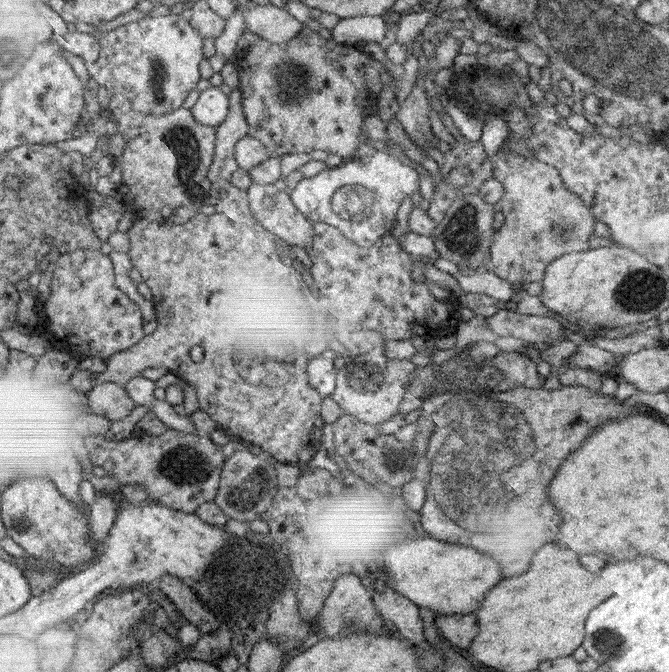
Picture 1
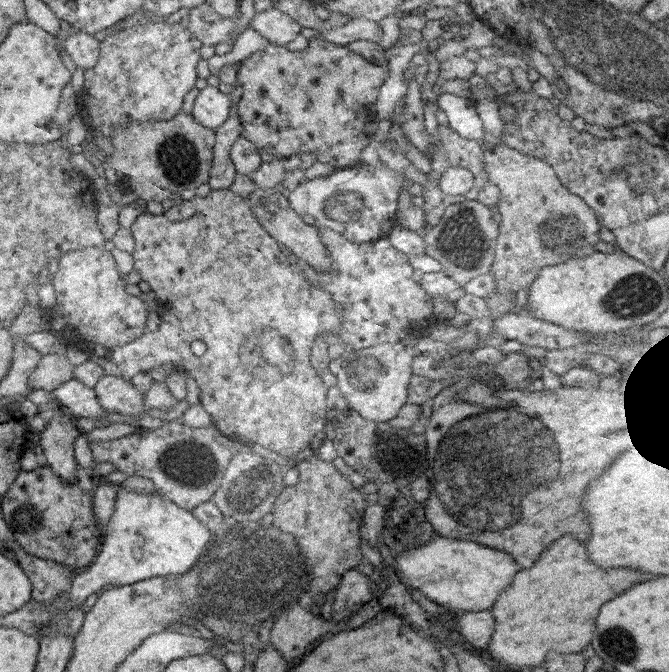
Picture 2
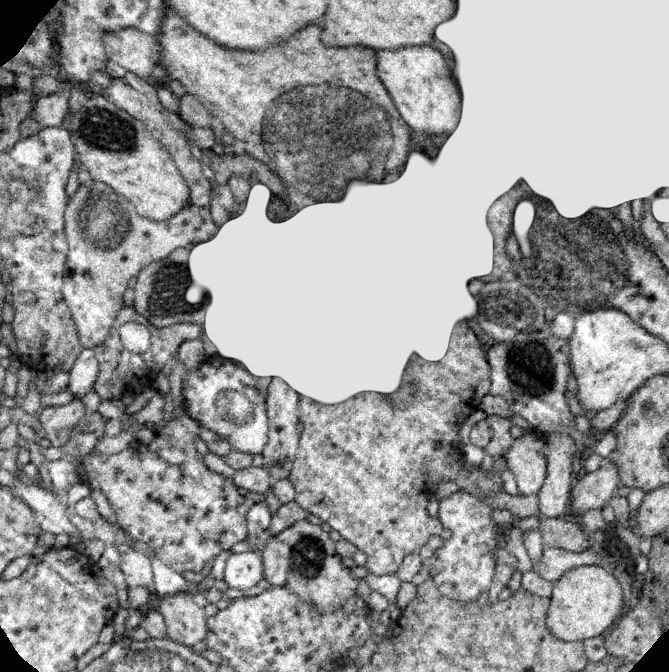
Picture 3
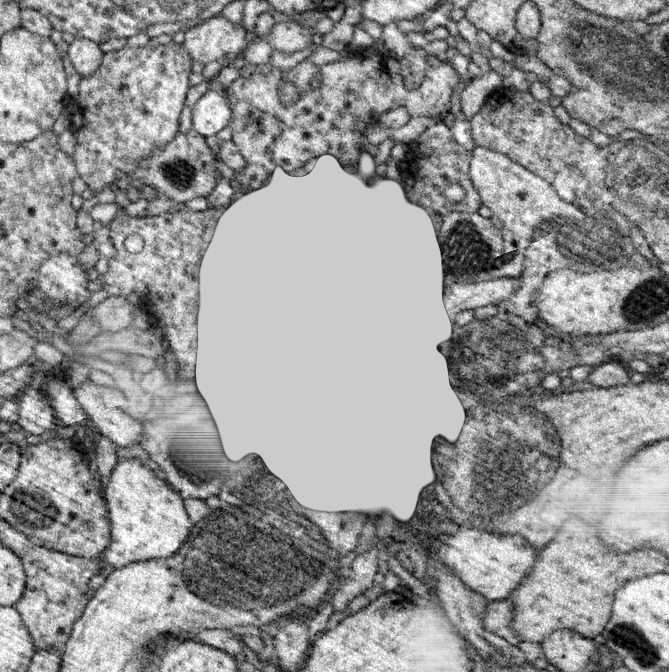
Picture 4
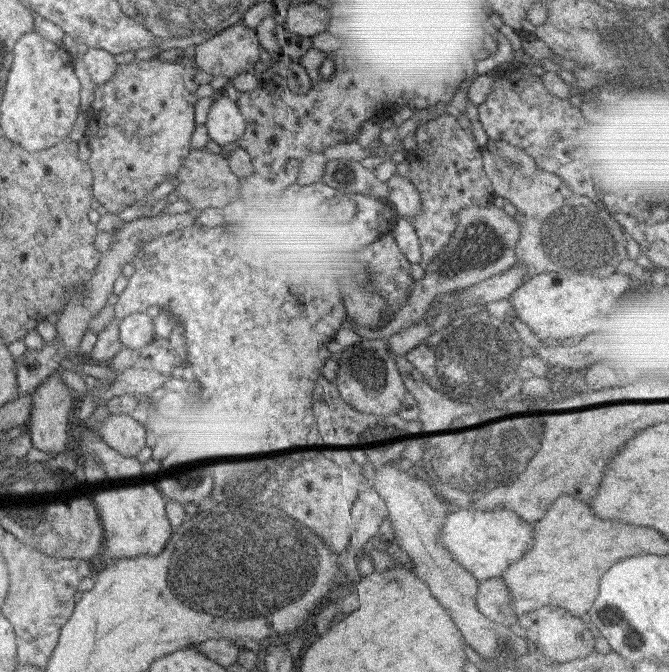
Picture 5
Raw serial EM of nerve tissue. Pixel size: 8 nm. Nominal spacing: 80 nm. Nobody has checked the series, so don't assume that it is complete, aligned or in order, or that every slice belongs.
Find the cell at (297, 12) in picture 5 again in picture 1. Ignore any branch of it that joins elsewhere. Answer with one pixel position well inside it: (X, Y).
(275, 25)

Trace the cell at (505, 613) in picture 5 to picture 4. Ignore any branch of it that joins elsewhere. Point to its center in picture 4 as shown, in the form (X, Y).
(498, 616)

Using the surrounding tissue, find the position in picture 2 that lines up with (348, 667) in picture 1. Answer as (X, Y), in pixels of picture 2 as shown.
(350, 663)

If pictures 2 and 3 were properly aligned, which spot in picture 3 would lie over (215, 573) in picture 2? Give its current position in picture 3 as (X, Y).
(594, 278)

